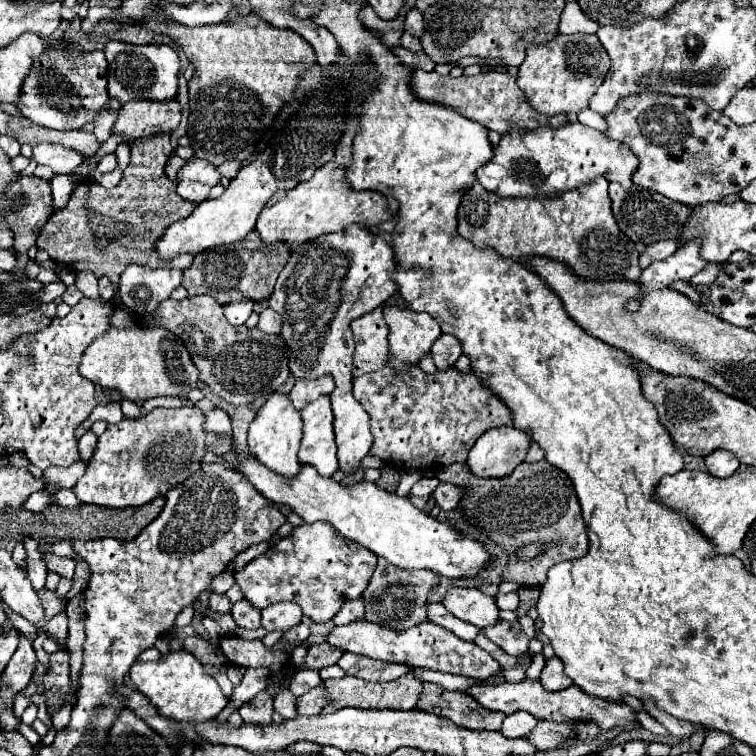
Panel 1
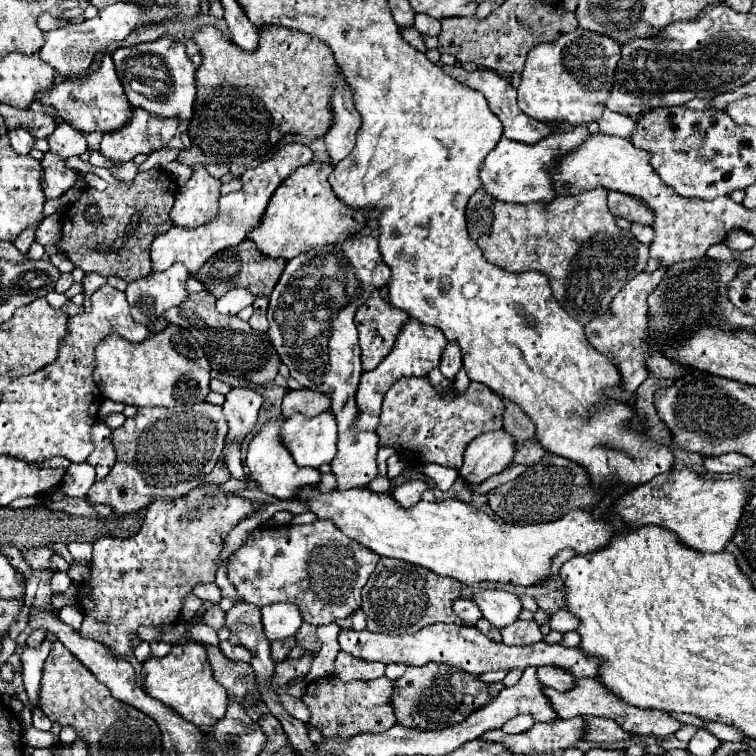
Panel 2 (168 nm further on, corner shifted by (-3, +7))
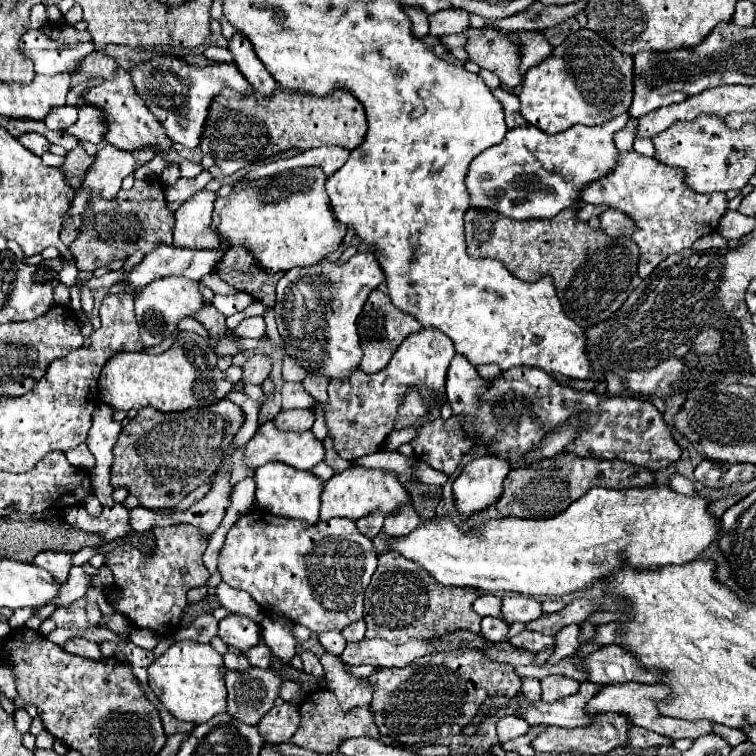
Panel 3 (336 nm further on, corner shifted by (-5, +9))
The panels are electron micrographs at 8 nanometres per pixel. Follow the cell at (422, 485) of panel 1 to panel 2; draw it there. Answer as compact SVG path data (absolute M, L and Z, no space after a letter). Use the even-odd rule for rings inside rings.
M410 480L406 484L402 484L400 488L396 488L392 492L392 496L396 498L396 502L400 502L400 506L408 508L408 506L416 506L416 502L422 500L422 492L428 488L426 482L422 480Z

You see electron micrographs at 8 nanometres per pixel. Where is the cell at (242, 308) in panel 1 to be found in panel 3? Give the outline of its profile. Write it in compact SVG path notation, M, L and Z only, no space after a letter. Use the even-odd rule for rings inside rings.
M236 292L236 294L230 294L230 296L220 296L220 294L214 296L214 306L224 316L232 316L232 314L248 308L252 302L254 302L254 298L246 292Z

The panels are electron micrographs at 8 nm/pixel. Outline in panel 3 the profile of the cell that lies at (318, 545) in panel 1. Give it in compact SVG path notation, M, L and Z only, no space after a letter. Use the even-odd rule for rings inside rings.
M252 510L244 514L226 534L226 542L220 550L218 570L222 580L238 590L248 592L266 612L276 612L290 618L296 624L310 628L312 632L342 630L354 620L362 618L364 590L376 570L376 550L370 538L366 538L352 520L330 518L328 522L306 524L302 520L290 520L280 516L268 516L266 510Z

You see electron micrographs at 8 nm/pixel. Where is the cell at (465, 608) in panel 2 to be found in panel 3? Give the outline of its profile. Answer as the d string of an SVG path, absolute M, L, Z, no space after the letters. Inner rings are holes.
M482 594L474 600L472 610L480 616L500 616L500 598L494 594Z

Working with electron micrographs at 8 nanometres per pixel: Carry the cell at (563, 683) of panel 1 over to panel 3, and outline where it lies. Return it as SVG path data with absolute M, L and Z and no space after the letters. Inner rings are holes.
M546 676L540 682L542 682L542 700L546 702L554 702L560 700L562 696L570 696L580 688L580 682L566 676Z

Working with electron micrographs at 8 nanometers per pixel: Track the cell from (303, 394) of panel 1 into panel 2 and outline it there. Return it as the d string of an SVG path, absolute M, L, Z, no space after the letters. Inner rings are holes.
M288 390L282 402L282 416L290 418L292 414L306 414L314 418L330 408L330 398L312 390Z

